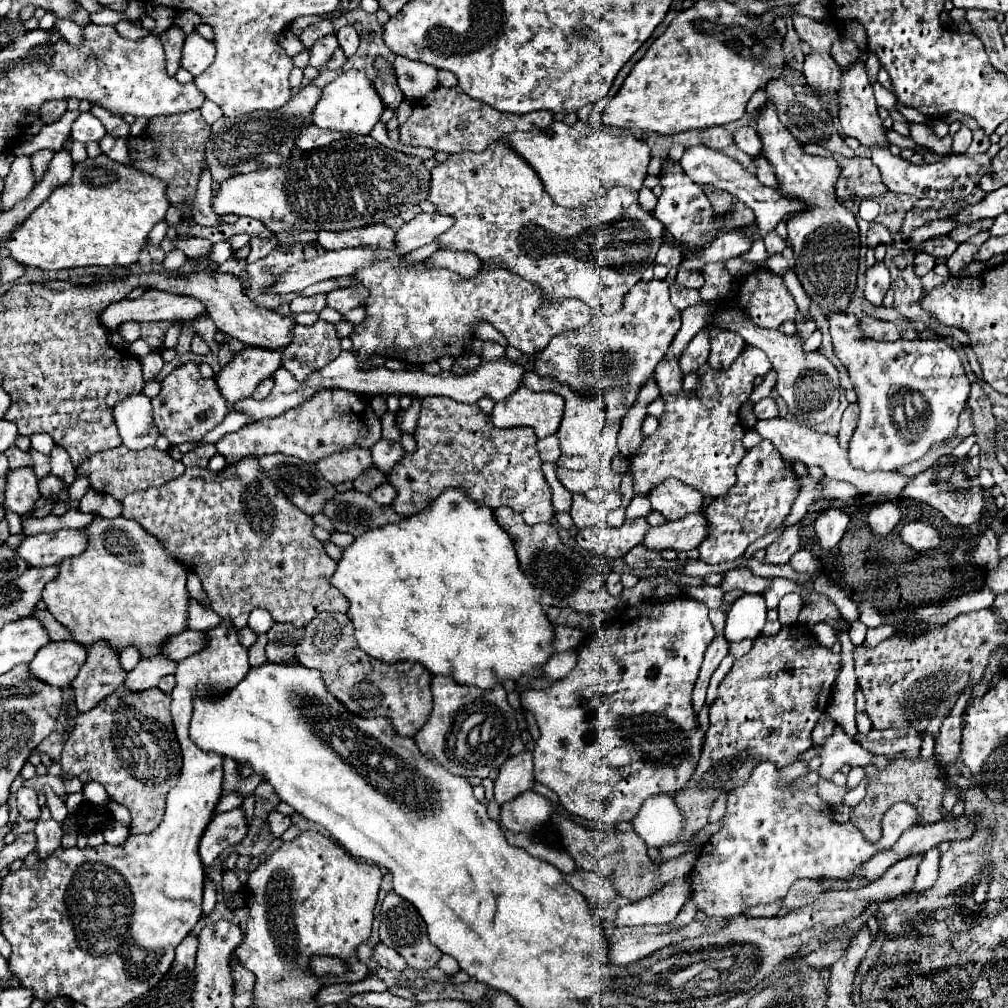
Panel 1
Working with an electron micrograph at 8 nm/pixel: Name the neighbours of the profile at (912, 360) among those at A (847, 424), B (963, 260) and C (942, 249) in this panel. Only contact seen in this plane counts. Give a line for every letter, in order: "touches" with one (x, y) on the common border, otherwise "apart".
A: touches (855, 426)
B: apart
C: apart

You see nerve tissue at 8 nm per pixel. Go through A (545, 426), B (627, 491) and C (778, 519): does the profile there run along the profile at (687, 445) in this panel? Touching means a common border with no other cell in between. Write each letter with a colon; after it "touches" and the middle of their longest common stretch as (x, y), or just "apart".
A: apart
B: touches (632, 481)
C: touches (735, 477)

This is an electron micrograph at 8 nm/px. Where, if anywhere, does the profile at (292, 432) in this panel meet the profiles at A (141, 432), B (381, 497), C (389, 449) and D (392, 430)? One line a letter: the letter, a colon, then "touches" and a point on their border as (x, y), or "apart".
A: apart
B: apart
C: touches (375, 442)
D: touches (381, 428)

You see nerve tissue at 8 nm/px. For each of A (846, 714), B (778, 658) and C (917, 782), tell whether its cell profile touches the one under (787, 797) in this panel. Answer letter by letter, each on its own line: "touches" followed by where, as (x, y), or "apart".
A: apart
B: touches (751, 772)
C: touches (883, 821)

